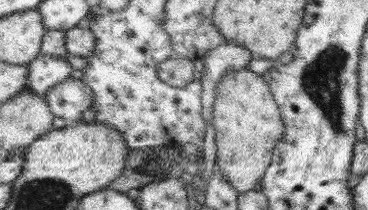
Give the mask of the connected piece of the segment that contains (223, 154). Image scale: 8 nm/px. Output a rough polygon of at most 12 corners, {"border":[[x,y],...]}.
{"border":[[264,75],[218,85],[217,164],[240,194],[258,189],[286,134]]}

